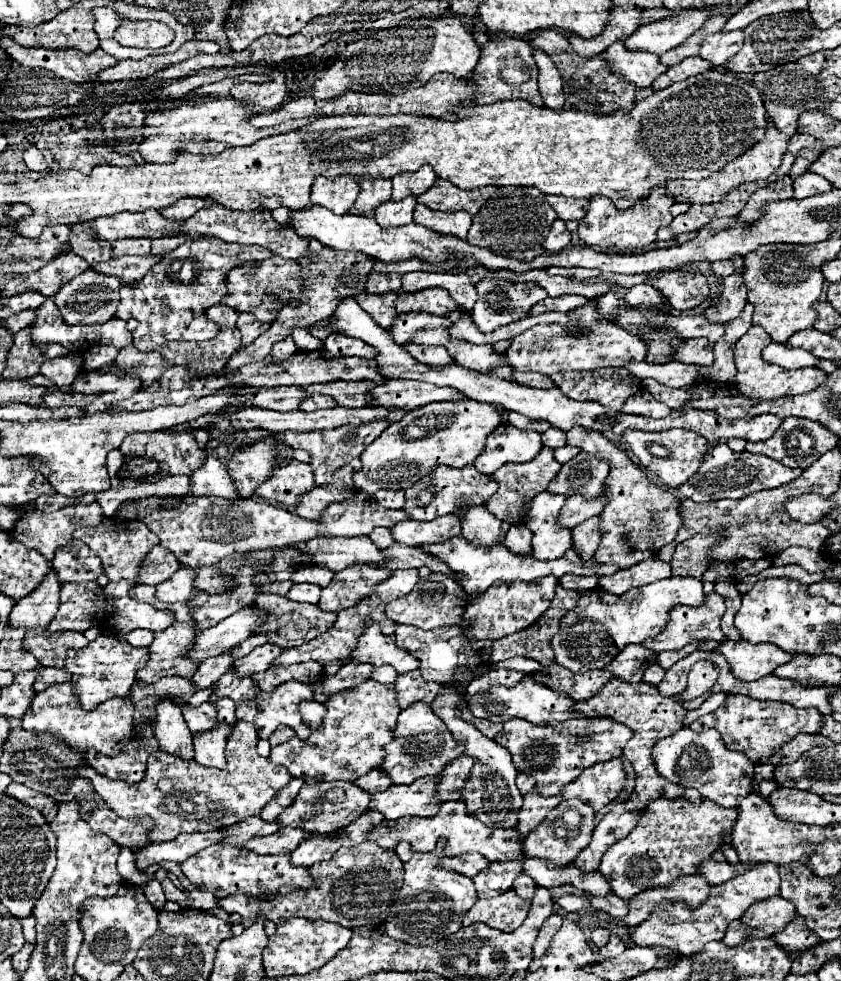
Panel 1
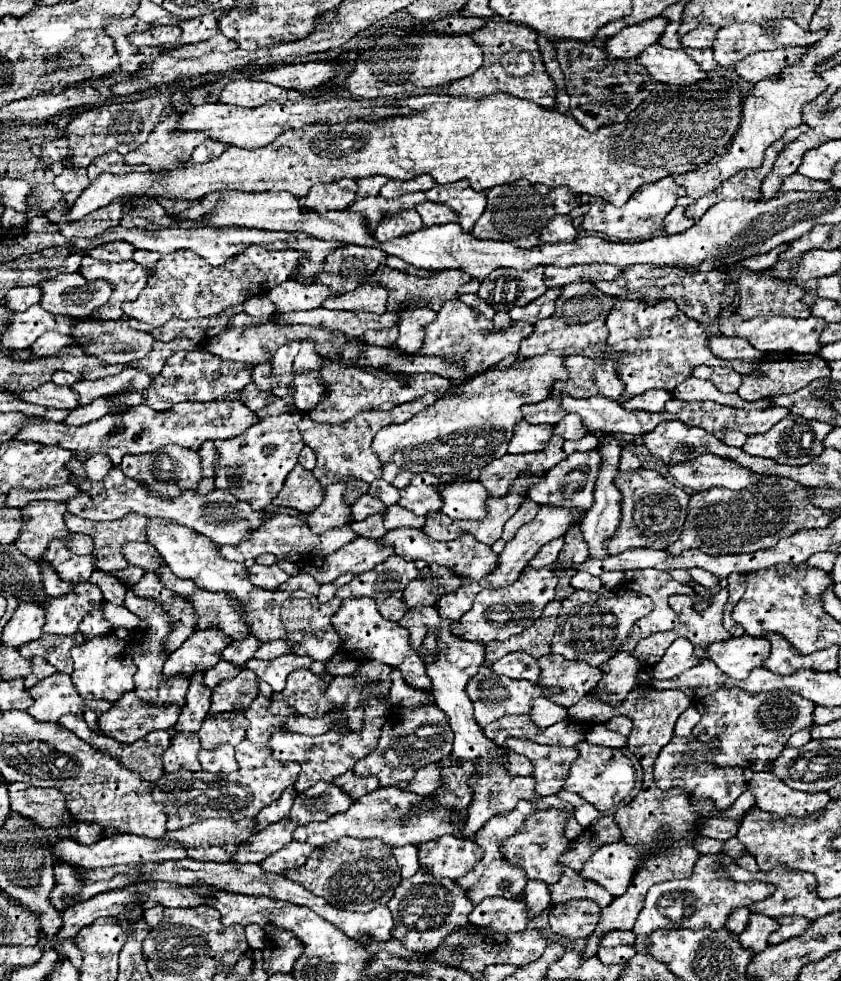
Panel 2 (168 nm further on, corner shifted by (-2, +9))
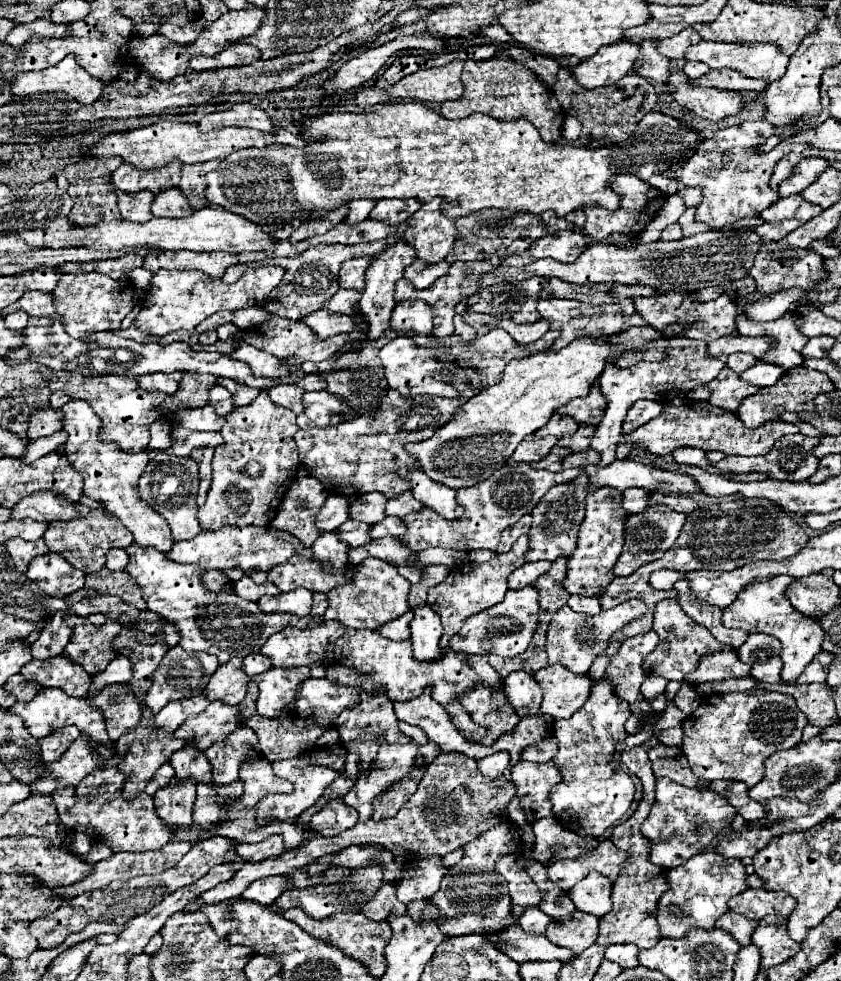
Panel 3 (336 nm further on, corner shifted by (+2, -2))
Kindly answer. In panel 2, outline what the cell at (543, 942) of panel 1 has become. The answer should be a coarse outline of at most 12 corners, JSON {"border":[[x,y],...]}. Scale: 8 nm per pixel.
{"border":[[594,901],[552,905],[550,927],[566,939],[588,937],[600,919]]}

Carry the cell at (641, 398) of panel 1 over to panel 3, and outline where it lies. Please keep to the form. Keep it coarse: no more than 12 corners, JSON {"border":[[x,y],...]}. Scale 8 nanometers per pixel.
{"border":[[638,400],[628,410],[624,434],[660,416],[662,404]]}

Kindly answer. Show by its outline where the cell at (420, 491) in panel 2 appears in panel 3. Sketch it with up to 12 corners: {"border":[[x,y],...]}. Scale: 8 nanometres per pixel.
{"border":[[412,492],[388,500],[386,514],[404,518],[420,512],[424,504]]}

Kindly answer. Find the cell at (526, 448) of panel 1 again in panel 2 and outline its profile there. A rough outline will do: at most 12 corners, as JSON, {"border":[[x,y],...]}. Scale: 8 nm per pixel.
{"border":[[552,425],[514,429],[508,453],[540,451],[548,445]]}

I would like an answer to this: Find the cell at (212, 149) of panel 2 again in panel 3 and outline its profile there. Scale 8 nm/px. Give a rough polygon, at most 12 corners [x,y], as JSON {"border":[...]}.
{"border":[[184,164],[180,190],[198,210],[204,200],[204,164]]}

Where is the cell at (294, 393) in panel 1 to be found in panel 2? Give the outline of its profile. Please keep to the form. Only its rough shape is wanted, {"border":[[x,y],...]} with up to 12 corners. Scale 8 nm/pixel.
{"border":[[254,383],[240,391],[240,401],[256,411],[270,403],[266,391],[258,391]]}

